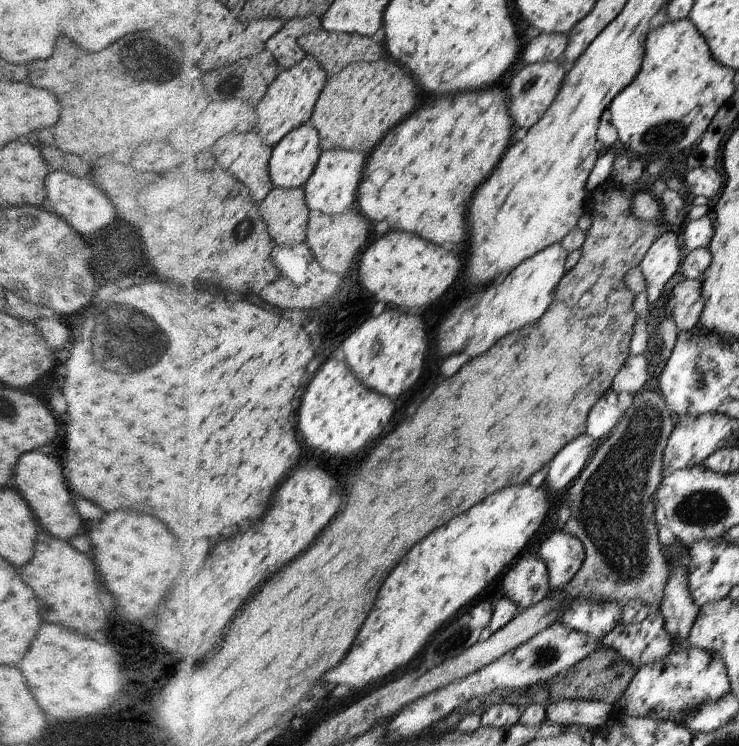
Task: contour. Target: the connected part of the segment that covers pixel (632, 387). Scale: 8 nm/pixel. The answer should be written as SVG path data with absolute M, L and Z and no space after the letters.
M643 354L629 356L614 378L612 391L617 392L617 395L632 392L635 396L649 379L647 364L648 360Z

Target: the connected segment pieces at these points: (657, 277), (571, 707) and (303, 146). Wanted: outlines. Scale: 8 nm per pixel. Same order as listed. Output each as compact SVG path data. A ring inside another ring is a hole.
M664 229L659 238L652 244L638 266L642 271L647 285L647 298L654 302L654 298L662 297L666 283L678 278L678 266L682 262L680 247L682 241L677 229Z
M563 699L551 703L546 709L546 716L556 725L584 725L593 729L604 724L610 713L615 710L614 705L604 701L584 701L579 699Z
M311 122L292 131L273 152L271 175L275 186L306 188L319 166L323 151L319 128Z

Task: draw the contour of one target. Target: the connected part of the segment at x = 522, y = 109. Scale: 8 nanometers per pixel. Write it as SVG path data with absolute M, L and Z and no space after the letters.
M556 60L520 66L520 72L510 82L511 115L516 118L516 128L528 130L547 114L551 104L555 102L554 98L558 98L558 90L562 90L560 84L565 79L564 74L564 66Z

